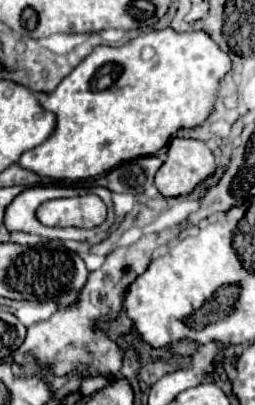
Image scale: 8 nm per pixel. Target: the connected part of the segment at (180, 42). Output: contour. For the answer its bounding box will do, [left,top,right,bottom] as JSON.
[18,29,232,181]

